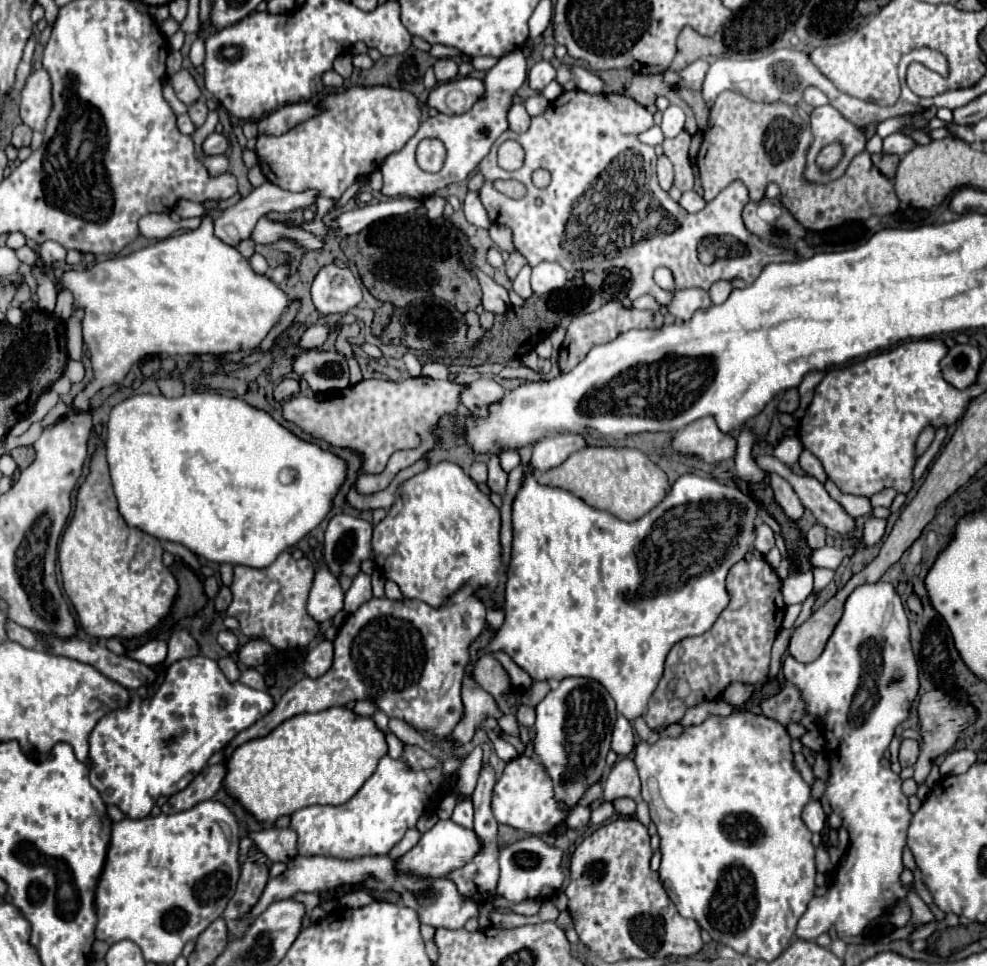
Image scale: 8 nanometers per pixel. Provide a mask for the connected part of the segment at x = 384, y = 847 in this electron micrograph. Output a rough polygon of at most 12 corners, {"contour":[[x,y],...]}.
{"contour":[[451,739],[405,745],[343,805],[291,815],[299,857],[389,853],[451,789]]}

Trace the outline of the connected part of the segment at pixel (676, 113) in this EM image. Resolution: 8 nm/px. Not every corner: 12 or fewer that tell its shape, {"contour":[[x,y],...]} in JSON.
{"contour":[[677,105],[663,111],[661,129],[665,137],[683,131],[685,113]]}

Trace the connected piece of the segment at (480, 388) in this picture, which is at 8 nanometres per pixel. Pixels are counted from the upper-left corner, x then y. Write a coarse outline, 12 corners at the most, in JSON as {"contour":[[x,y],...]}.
{"contour":[[479,377],[465,385],[461,403],[479,415],[505,389]]}

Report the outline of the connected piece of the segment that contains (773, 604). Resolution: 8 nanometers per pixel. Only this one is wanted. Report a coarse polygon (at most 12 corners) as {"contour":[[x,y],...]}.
{"contour":[[747,553],[729,603],[669,651],[645,713],[681,721],[729,683],[767,679],[785,615],[781,579]]}

